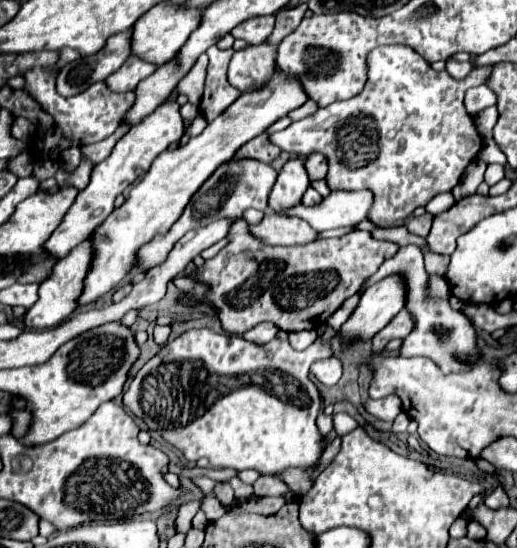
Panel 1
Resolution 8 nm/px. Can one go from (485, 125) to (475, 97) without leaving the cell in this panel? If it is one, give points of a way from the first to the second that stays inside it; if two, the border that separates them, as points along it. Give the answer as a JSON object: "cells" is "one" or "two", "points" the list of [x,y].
{"cells":"two","points":[[474,117],[475,115],[478,115],[482,110],[485,110],[486,108],[492,106],[496,106]]}

